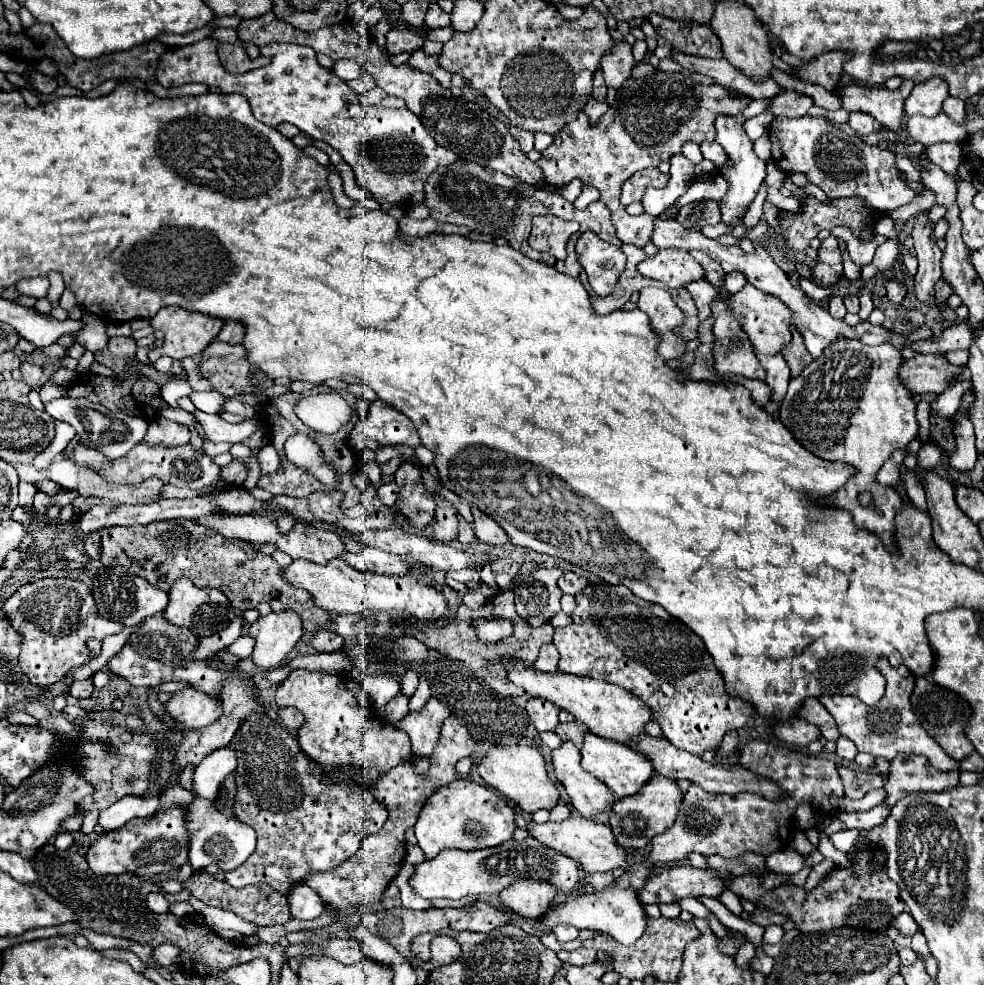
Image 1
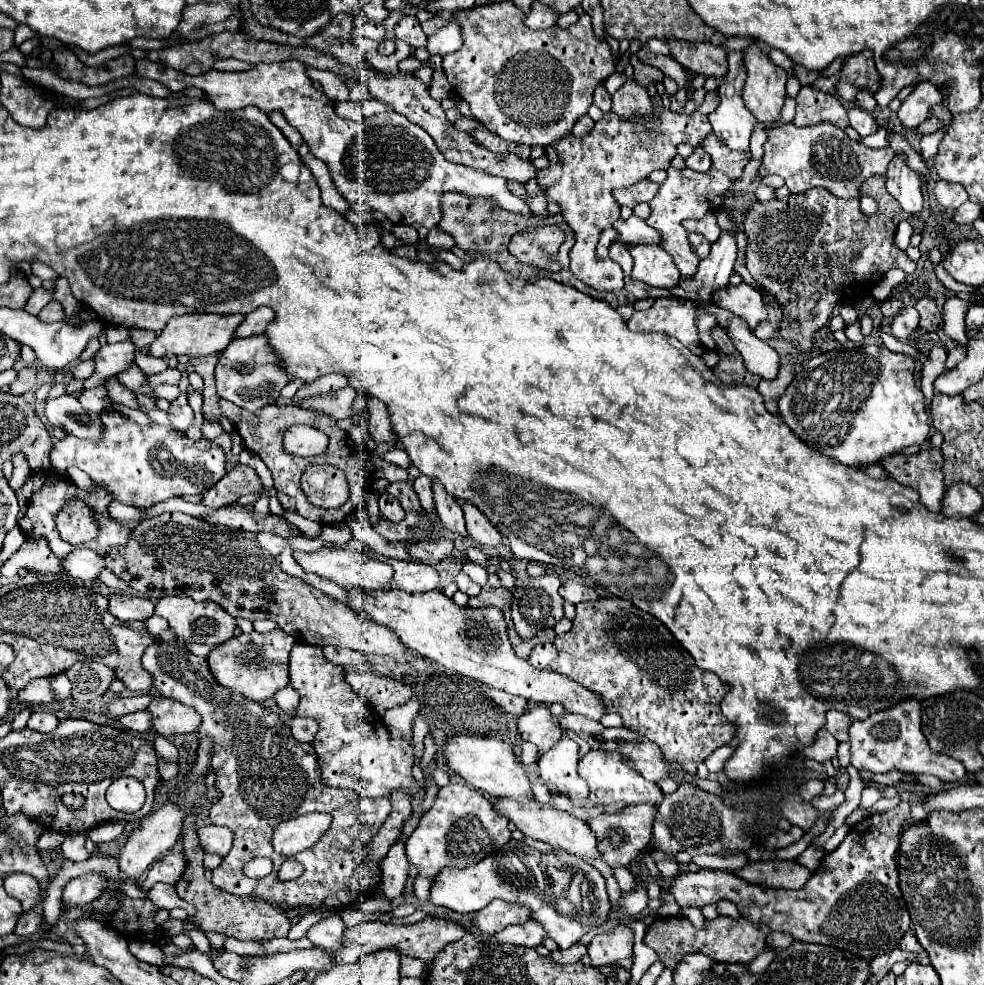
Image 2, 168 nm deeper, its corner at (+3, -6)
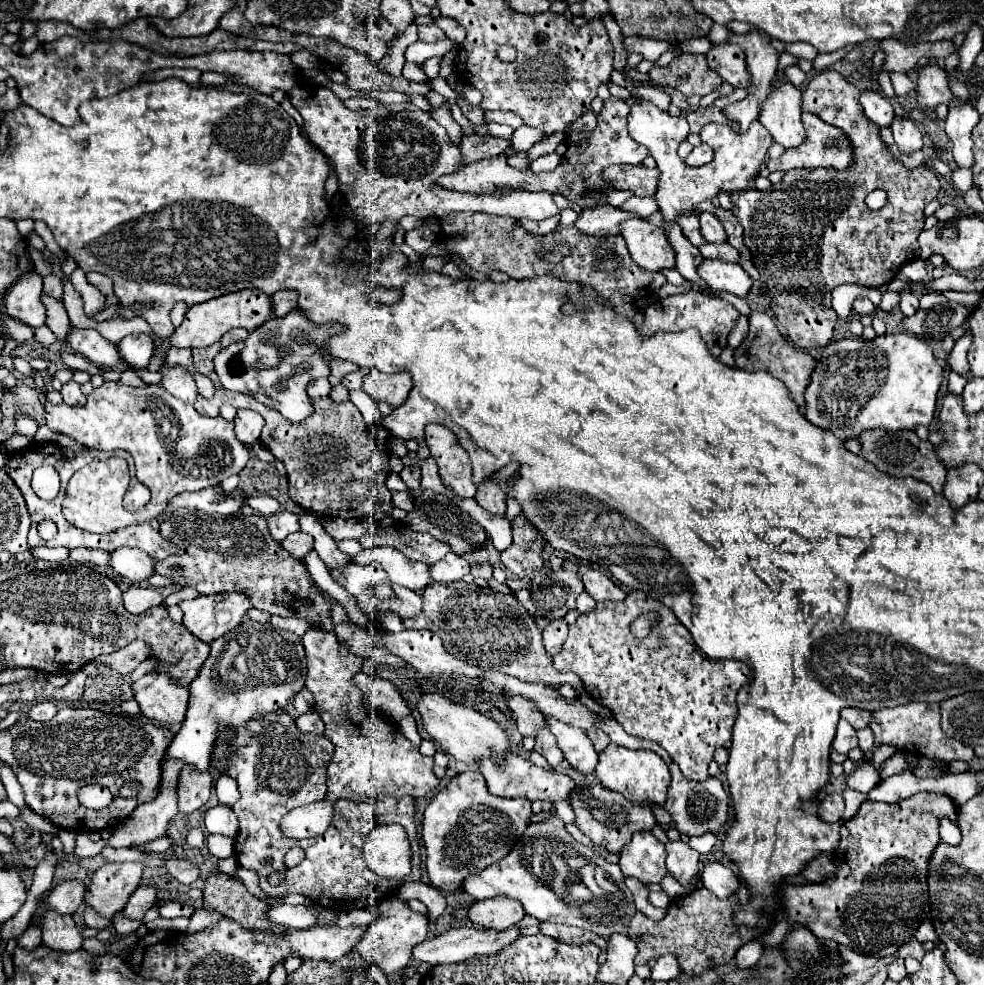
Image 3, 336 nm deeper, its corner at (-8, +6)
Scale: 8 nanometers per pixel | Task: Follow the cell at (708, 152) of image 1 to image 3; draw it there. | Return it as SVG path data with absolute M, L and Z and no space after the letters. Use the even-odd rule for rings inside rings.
M701 143L699 147L695 147L695 149L689 153L689 157L687 157L687 163L689 163L689 165L695 165L695 167L699 167L699 165L707 165L707 163L711 163L711 161L713 161L713 157L715 157L713 149L711 149L709 145Z

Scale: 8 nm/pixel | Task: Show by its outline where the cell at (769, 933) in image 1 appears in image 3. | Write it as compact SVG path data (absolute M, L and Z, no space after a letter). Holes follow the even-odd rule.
M751 941L751 943L743 945L743 947L737 951L737 955L735 955L737 967L739 967L739 969L749 969L749 967L753 967L753 965L759 961L761 955L763 955L763 947L761 947L761 943Z

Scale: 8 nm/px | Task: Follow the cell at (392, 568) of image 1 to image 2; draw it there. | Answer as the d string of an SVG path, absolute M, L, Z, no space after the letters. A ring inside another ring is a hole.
M394 561L394 585L408 593L426 593L440 587L440 575L430 565Z

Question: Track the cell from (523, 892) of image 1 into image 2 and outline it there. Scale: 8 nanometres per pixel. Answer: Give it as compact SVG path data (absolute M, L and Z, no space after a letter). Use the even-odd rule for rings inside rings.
M500 899L492 901L488 907L480 909L472 917L472 925L482 933L482 935L494 935L502 931L506 925L512 923L524 923L530 919L530 911L524 907L514 907L508 905Z

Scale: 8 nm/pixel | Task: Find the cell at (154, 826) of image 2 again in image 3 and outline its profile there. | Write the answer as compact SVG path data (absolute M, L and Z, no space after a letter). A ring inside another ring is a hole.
M105 863L97 869L89 881L85 903L91 905L99 915L113 917L121 911L129 899L129 895L137 889L141 881L145 865L143 863Z

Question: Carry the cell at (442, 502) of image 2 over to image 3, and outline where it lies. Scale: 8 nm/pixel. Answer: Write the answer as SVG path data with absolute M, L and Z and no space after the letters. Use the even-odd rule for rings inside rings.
M427 425L425 441L439 465L439 475L445 485L459 497L473 497L477 487L471 481L469 455L457 445L457 437L443 425Z

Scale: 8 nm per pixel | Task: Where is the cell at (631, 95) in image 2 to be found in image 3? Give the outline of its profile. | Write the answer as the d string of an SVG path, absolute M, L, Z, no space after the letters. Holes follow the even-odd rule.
M629 99L627 103L631 105L631 111L627 115L629 135L637 143L641 143L649 149L651 157L655 157L657 167L661 171L659 189L657 189L655 197L657 197L657 205L659 205L665 225L677 225L677 217L681 217L685 213L691 213L691 215L697 213L697 205L701 201L713 201L721 191L725 191L725 193L745 191L749 181L759 175L767 149L773 143L771 135L759 121L755 121L747 133L735 133L727 125L711 123L701 129L701 141L707 143L707 139L709 139L709 145L715 151L715 159L703 167L689 167L677 155L679 143L689 133L689 123L685 119L685 115L671 117L667 111L661 111L657 105L653 105L647 99L639 99L639 101Z

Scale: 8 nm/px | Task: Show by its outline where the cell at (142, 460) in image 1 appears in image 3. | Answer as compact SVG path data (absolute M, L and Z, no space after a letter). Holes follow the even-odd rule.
M105 381L99 389L95 389L85 405L71 407L71 405L51 405L45 403L45 417L47 427L59 433L69 435L71 439L79 441L83 447L93 451L127 451L131 453L137 469L137 479L151 489L151 501L159 495L167 495L169 499L183 491L199 491L203 487L219 485L223 479L237 475L249 461L249 449L235 437L233 421L225 421L223 417L203 417L199 415L193 405L187 405L171 393L167 393L159 385L149 385L143 389L127 387L121 381Z

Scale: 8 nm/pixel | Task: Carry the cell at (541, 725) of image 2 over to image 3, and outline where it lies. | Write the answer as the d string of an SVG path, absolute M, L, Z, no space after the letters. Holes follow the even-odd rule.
M547 725L535 737L535 751L541 753L549 761L551 767L557 767L563 761L563 753L559 751L555 735L551 735L551 731L549 731Z

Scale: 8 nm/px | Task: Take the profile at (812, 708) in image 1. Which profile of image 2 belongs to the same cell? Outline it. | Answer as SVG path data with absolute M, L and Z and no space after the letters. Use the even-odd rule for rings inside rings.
M828 711L826 713L826 729L838 739L838 741L848 741L848 725L850 717L840 711Z

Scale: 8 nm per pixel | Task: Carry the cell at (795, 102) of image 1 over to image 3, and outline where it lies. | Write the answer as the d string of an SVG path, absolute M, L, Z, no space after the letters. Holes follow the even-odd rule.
M827 69L827 71L817 73L817 75L809 81L809 85L805 87L805 91L803 91L803 111L821 117L825 123L831 123L831 125L843 129L843 131L851 137L851 143L855 145L855 165L853 165L851 169L845 169L843 173L835 173L833 169L825 169L825 171L807 171L807 169L801 171L801 169L791 169L791 171L785 173L785 177L783 177L781 183L771 185L771 187L765 189L765 191L745 189L745 191L739 193L739 195L737 195L737 193L731 195L731 197L733 197L733 215L741 221L743 229L745 229L745 245L749 247L749 251L751 251L751 255L753 255L753 261L755 261L757 269L761 271L763 281L765 281L767 287L769 287L769 293L771 293L771 297L775 299L773 311L775 311L775 315L777 315L777 321L787 329L787 335L791 337L791 341L795 343L795 347L807 349L807 351L809 351L809 349L823 349L823 347L829 345L829 341L833 339L833 327L835 327L835 323L837 323L837 313L835 313L833 307L831 307L831 293L833 293L835 287L839 287L839 285L843 285L843 283L857 283L857 285L863 285L863 287L881 287L881 285L889 283L891 279L895 279L895 275L901 271L901 267L903 267L905 263L909 263L909 261L913 261L913 259L919 257L919 243L917 243L917 237L919 237L919 233L921 233L921 229L923 229L923 221L925 221L923 209L925 209L925 205L927 205L929 201L933 201L933 199L937 197L937 193L939 193L939 179L933 175L933 171L931 171L929 167L921 165L921 167L909 171L909 169L905 169L905 165L903 165L899 159L895 159L891 153L887 153L887 145L885 145L885 143L881 141L881 137L879 137L879 127L877 127L875 123L867 121L867 117L863 115L863 109L861 109L861 105L859 105L859 93L861 93L861 91L859 91L853 83L849 83L843 75L839 75L839 73L833 71L833 69ZM875 189L887 191L887 197L889 197L889 199L887 199L887 205L885 205L883 209L879 209L879 211L873 211L873 209L869 209L869 207L865 205L867 193L869 193L869 191L875 191Z

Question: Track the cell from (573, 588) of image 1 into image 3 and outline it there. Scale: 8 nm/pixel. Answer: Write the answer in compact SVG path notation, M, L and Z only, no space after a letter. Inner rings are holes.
M591 569L587 571L583 577L583 585L585 585L585 591L595 599L595 601L605 601L605 599L611 599L611 601L621 601L625 597L625 591L615 585L607 575Z

